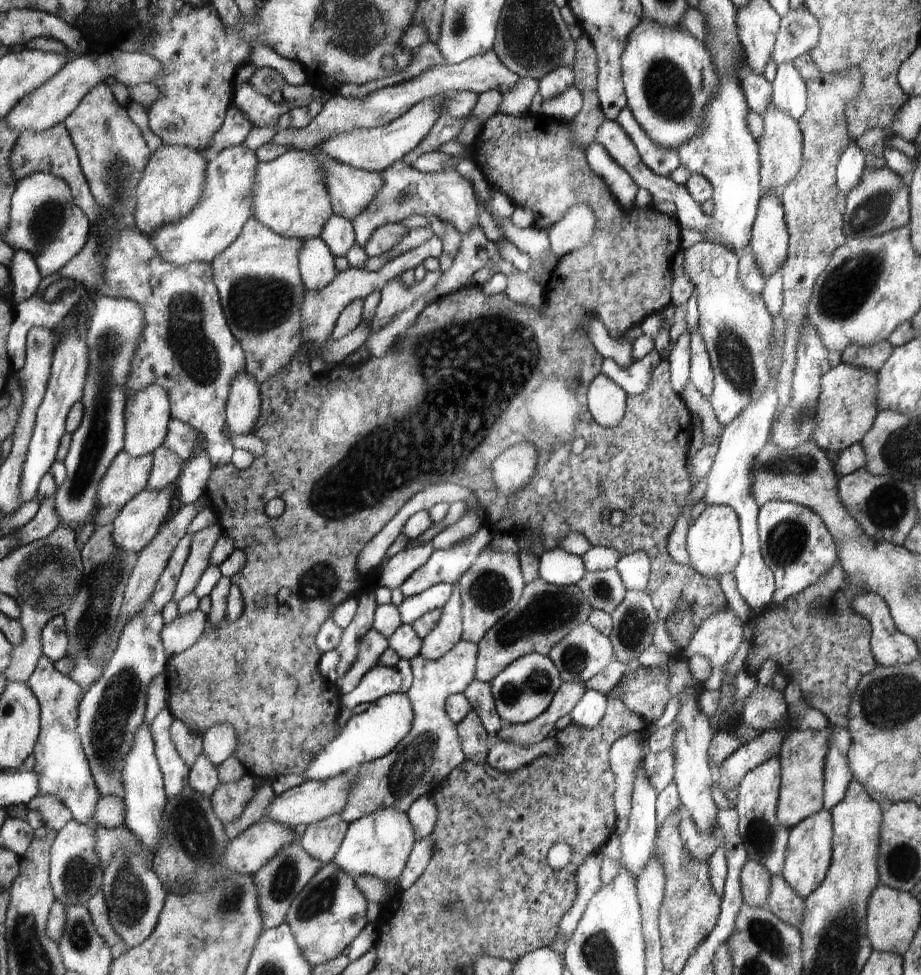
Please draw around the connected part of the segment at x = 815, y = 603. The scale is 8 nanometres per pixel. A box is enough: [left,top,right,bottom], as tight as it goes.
[743,559,878,728]

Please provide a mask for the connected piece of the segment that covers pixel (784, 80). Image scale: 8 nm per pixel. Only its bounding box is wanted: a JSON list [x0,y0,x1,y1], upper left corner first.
[771,61,807,121]

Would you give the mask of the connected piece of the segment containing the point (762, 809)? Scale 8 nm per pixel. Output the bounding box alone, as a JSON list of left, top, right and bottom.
[734,756,789,876]

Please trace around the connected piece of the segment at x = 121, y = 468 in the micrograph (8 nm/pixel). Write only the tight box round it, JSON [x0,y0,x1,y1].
[96,450,154,527]

